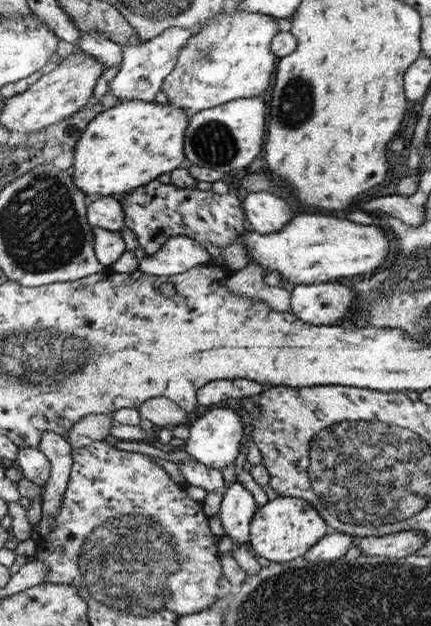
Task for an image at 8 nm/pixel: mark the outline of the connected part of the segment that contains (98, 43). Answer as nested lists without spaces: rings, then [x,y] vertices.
[[[98,31],[81,33],[78,45],[83,52],[94,55],[94,58],[98,59],[98,62],[102,63],[104,67],[122,65],[124,57],[120,45],[103,37]]]

